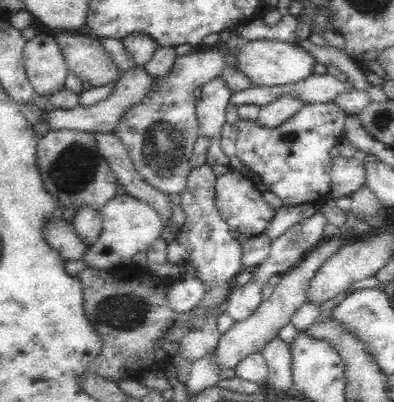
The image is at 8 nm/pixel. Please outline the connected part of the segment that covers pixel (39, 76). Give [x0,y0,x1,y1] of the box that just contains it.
[23,33,69,97]

